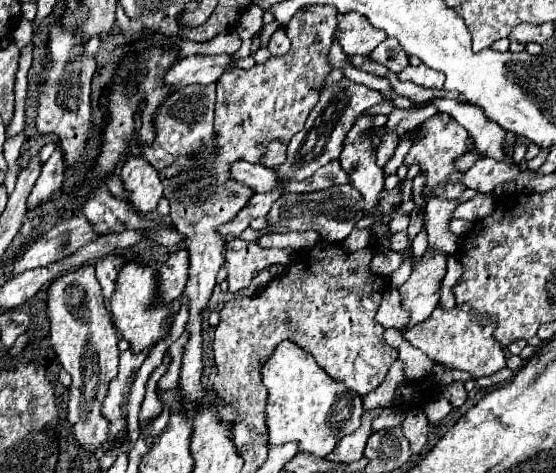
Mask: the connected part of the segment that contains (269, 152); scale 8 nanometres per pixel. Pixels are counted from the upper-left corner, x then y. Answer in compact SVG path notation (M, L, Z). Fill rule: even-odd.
M270 141L270 147L266 147L266 155L262 155L264 167L278 167L286 161L286 145L282 141Z

